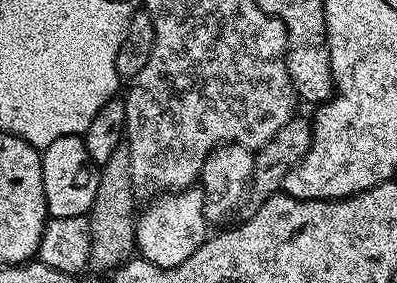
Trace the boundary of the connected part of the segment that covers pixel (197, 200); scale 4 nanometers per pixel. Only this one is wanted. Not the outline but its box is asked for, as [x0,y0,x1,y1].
[136,185,206,267]

